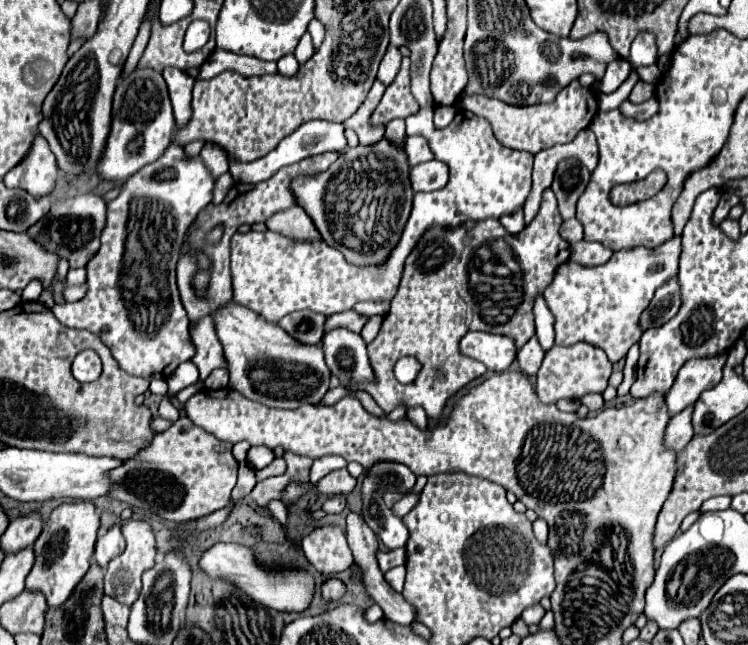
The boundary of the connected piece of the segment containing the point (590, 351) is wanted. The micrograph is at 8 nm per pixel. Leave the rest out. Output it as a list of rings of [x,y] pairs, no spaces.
[[[576,342],[572,346],[552,346],[538,370],[536,394],[542,404],[556,404],[558,400],[580,400],[586,394],[602,394],[608,386],[608,378],[612,374],[612,362],[606,352],[588,344]]]

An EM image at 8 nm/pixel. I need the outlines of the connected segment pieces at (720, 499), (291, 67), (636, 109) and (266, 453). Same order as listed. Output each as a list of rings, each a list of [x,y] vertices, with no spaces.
[[[716,496],[716,498],[706,500],[700,510],[702,512],[708,512],[708,510],[726,510],[726,508],[730,508],[730,502],[732,502],[730,496]]]
[[[288,54],[288,56],[284,56],[284,58],[280,58],[278,60],[278,74],[282,74],[282,76],[294,76],[296,72],[298,72],[298,62],[296,62],[296,58],[294,58],[294,54]]]
[[[650,98],[642,104],[632,104],[630,100],[624,100],[624,104],[620,104],[620,112],[634,120],[648,120],[658,112],[658,104],[656,104],[656,98]]]
[[[252,446],[248,450],[248,454],[246,454],[246,460],[248,460],[250,466],[254,466],[256,470],[260,470],[260,468],[268,466],[274,460],[274,452],[268,450],[268,448],[264,448],[264,446]]]

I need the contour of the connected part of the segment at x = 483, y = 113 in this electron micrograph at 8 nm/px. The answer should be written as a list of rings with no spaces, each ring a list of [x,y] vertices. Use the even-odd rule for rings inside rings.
[[[578,80],[568,84],[552,104],[536,104],[536,106],[510,106],[496,98],[482,100],[480,96],[472,96],[464,100],[464,108],[474,112],[480,118],[486,118],[494,130],[494,136],[500,144],[514,148],[514,150],[526,150],[530,154],[536,154],[548,146],[562,144],[562,128],[586,128],[590,120],[596,114],[596,108],[592,104],[592,92],[590,88],[582,88]]]

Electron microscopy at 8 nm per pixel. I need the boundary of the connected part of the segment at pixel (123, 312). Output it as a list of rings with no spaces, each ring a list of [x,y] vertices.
[[[168,146],[158,160],[132,174],[122,184],[118,198],[108,204],[108,218],[102,230],[102,246],[86,264],[86,296],[72,304],[54,304],[52,308],[62,324],[70,328],[86,328],[92,334],[100,336],[100,340],[110,348],[118,366],[132,376],[146,380],[152,380],[156,376],[166,378],[174,372],[172,368],[192,358],[194,344],[188,338],[188,318],[176,286],[176,264],[180,258],[180,248],[184,244],[184,234],[196,218],[196,212],[212,202],[212,188],[214,178],[204,168],[200,156],[188,158],[180,146]]]

